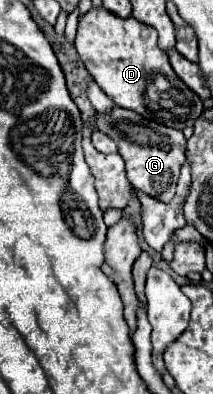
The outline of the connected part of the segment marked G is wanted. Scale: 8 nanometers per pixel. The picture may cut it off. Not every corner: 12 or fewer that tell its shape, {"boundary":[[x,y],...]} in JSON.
{"boundary":[[114,106],[96,126],[120,146],[128,180],[174,198],[186,160],[180,130]]}

